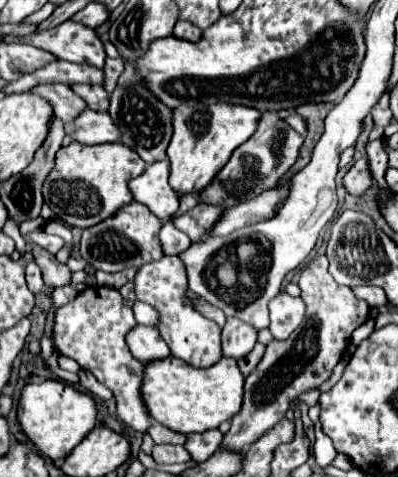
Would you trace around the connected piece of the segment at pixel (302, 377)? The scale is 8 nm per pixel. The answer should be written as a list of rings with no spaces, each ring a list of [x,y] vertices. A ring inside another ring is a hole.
[[[317,256],[301,270],[299,288],[301,298],[307,304],[303,324],[287,340],[273,340],[267,344],[263,360],[245,378],[241,410],[231,418],[231,428],[223,436],[219,448],[241,452],[283,420],[291,402],[299,398],[299,394],[321,386],[331,376],[335,364],[341,360],[347,344],[351,342],[353,330],[369,318],[367,302],[355,298],[351,288],[337,284],[327,268],[327,256]]]

